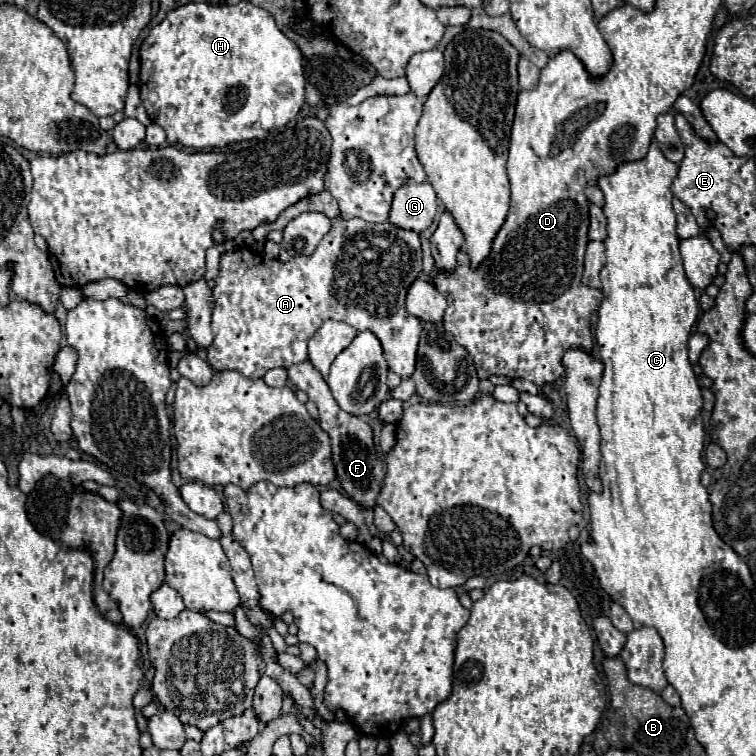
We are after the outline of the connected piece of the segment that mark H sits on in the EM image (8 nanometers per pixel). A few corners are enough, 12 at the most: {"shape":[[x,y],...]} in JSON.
{"shape":[[251,2],[143,40],[149,118],[183,152],[296,128],[303,54]]}

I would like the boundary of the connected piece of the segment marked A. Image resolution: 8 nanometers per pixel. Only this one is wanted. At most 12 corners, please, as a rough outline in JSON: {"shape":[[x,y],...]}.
{"shape":[[333,220],[289,262],[221,256],[213,370],[307,360],[323,320],[415,370],[419,234]]}

